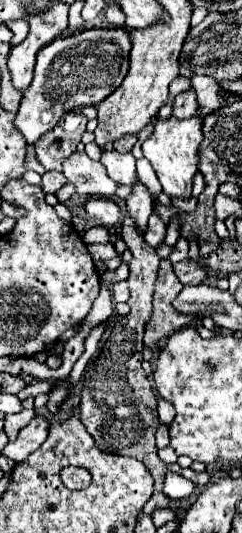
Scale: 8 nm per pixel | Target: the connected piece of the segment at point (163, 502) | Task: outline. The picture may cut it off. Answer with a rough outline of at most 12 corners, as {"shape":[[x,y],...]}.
{"shape":[[128,215],[130,313],[82,375],[80,419],[102,451],[154,477],[142,513],[174,509],[158,457],[158,397],[142,369],[160,257]]}

